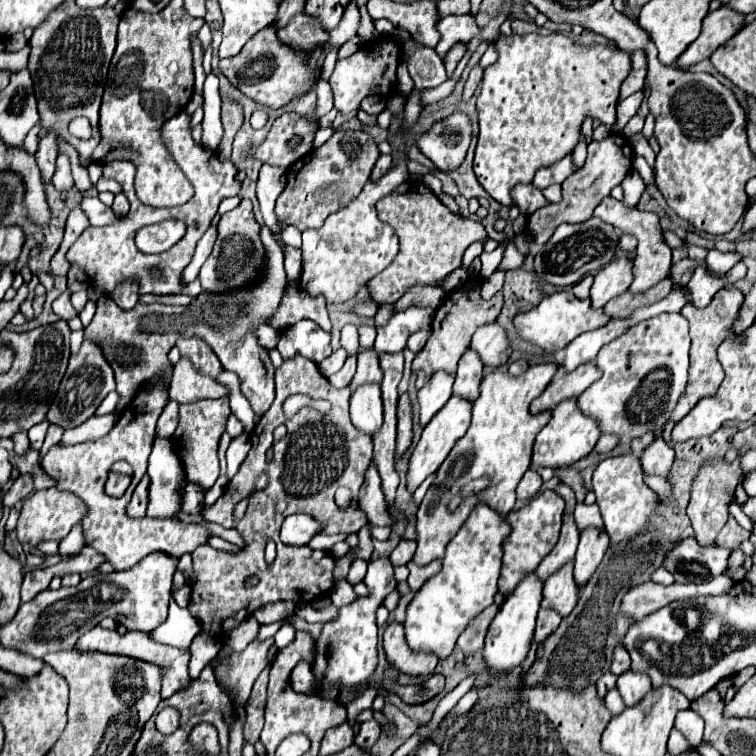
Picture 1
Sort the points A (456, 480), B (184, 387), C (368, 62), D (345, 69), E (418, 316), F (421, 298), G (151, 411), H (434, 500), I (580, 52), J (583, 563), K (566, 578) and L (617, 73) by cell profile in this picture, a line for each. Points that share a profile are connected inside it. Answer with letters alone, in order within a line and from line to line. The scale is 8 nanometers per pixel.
A H
B
C D
E
F
G
I L
J
K

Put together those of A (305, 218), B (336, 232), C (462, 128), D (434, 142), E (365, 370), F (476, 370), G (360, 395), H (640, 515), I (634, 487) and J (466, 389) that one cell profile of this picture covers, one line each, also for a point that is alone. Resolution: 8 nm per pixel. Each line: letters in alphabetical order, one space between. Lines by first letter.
A
B
C D
E
F J
G
H I

